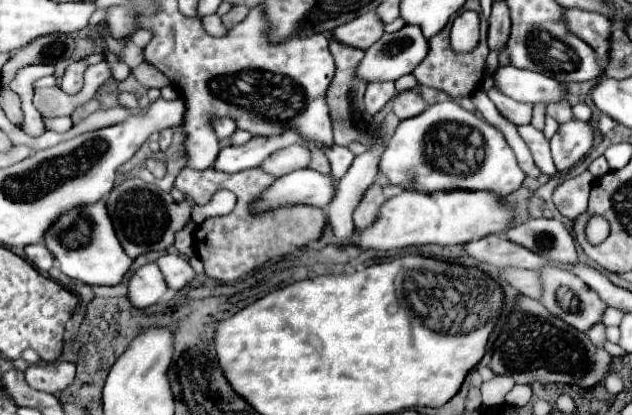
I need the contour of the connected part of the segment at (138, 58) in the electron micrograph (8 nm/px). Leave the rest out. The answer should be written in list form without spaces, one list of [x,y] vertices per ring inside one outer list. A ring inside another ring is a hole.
[[[126,43],[126,47],[124,47],[124,51],[122,51],[120,59],[122,59],[122,61],[124,61],[124,63],[130,67],[130,69],[138,67],[140,63],[144,63],[144,55],[142,55],[142,49],[134,47],[132,43]]]

